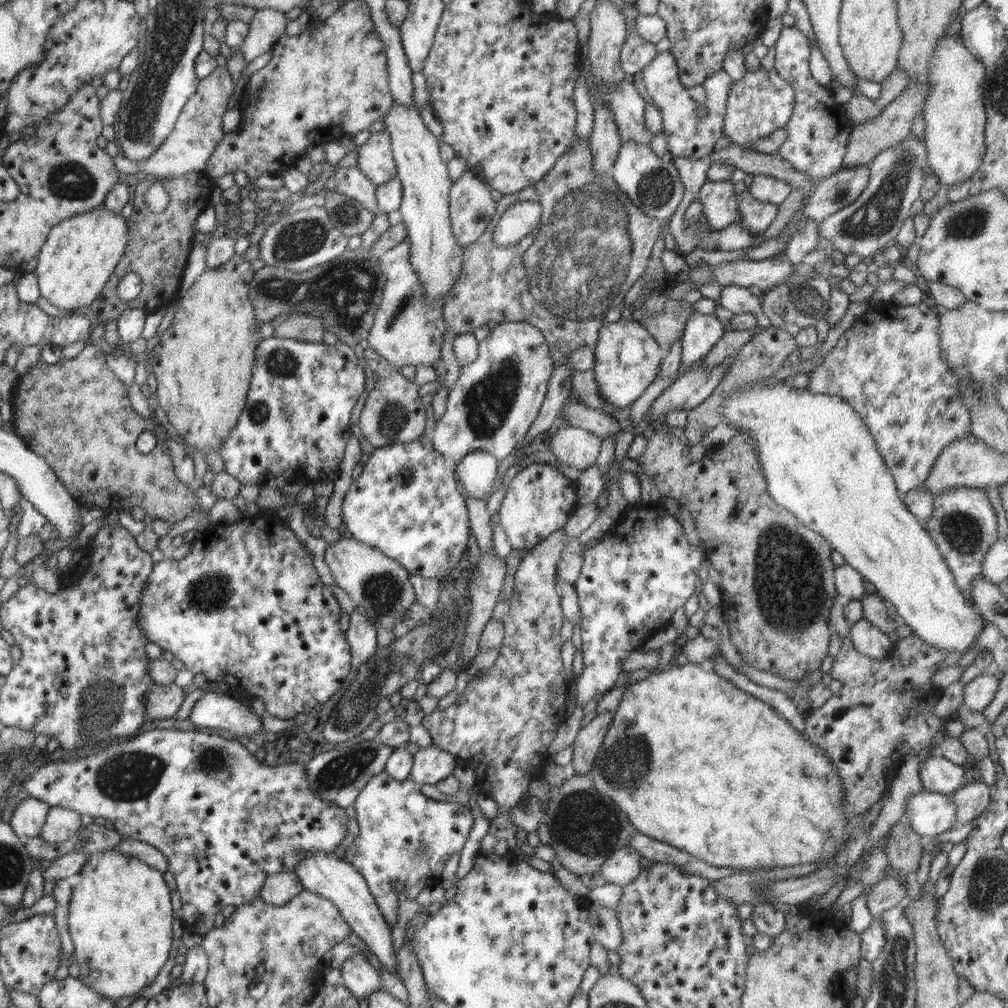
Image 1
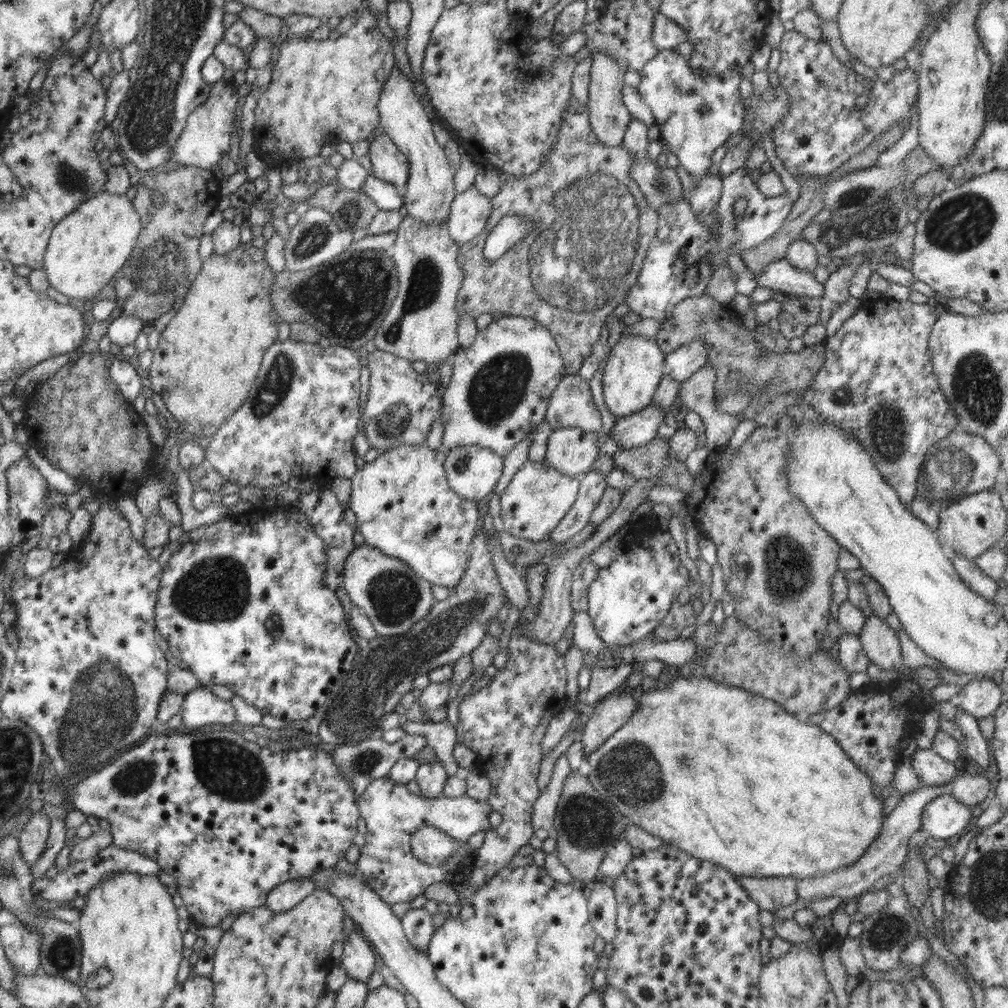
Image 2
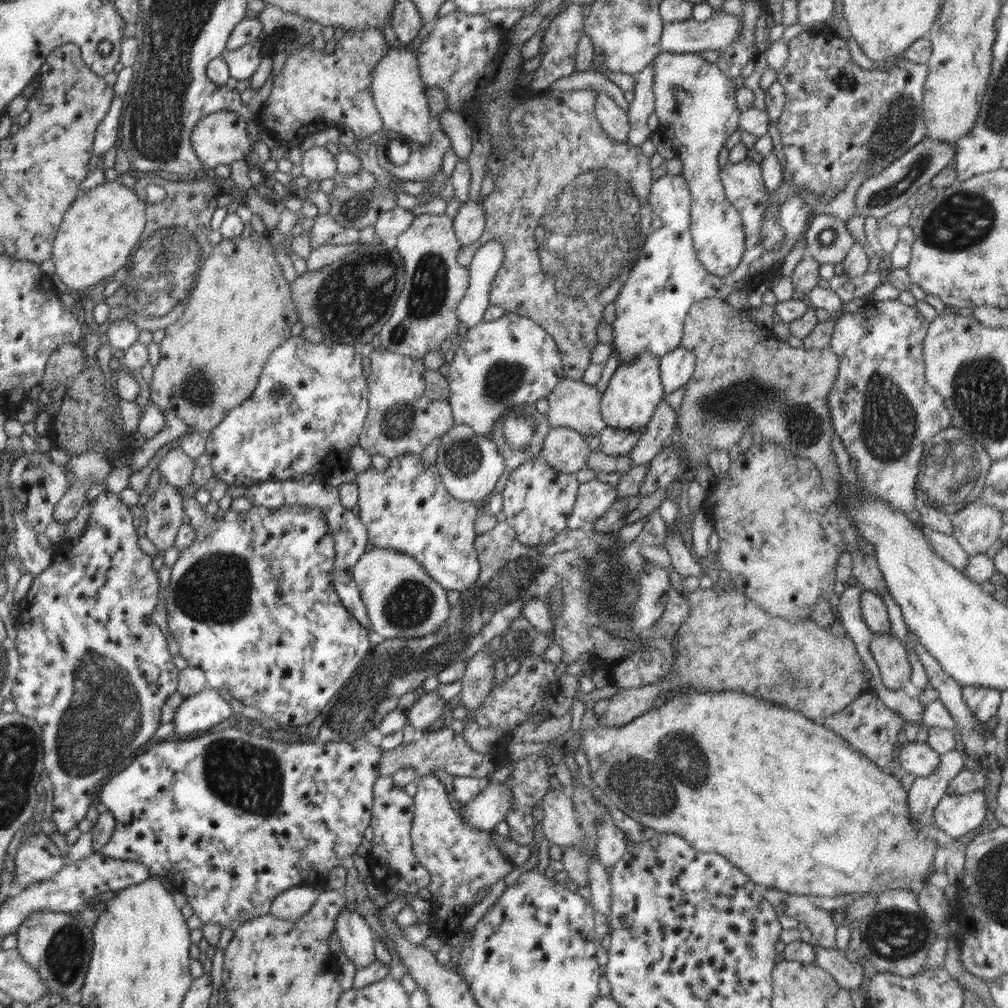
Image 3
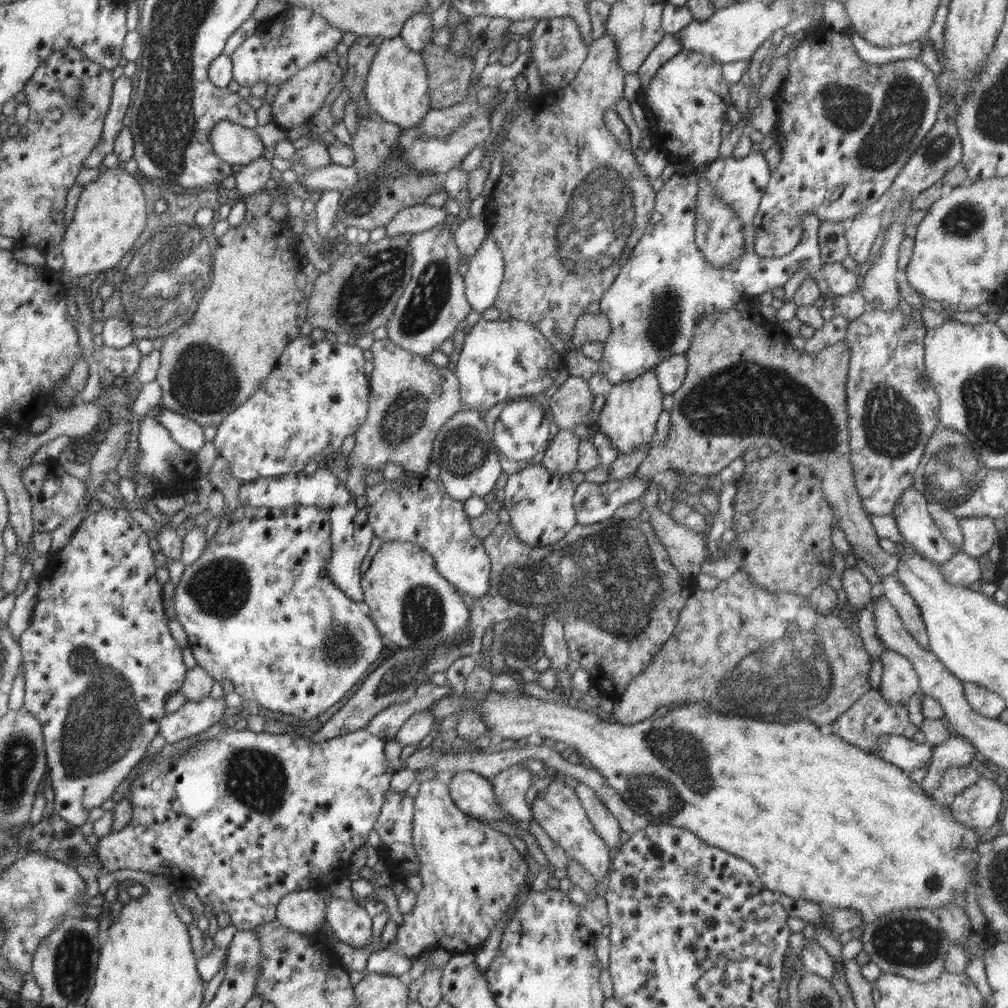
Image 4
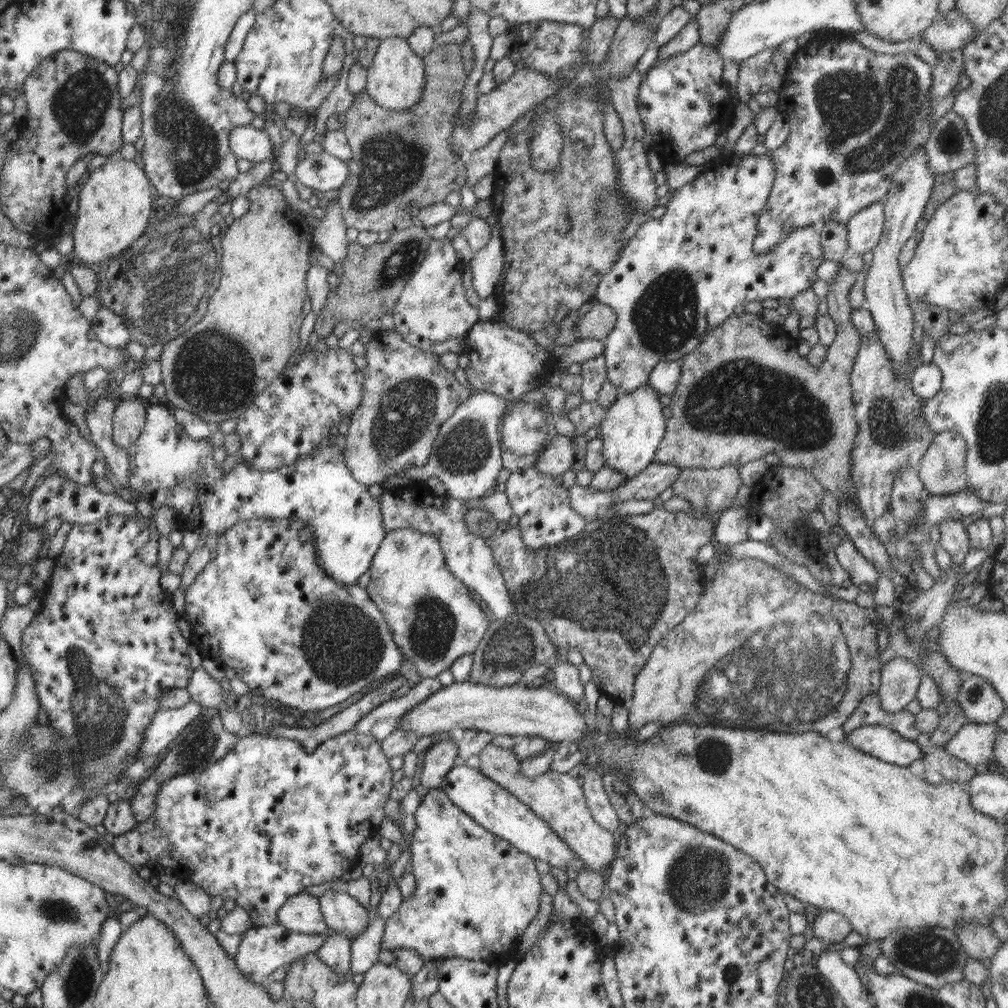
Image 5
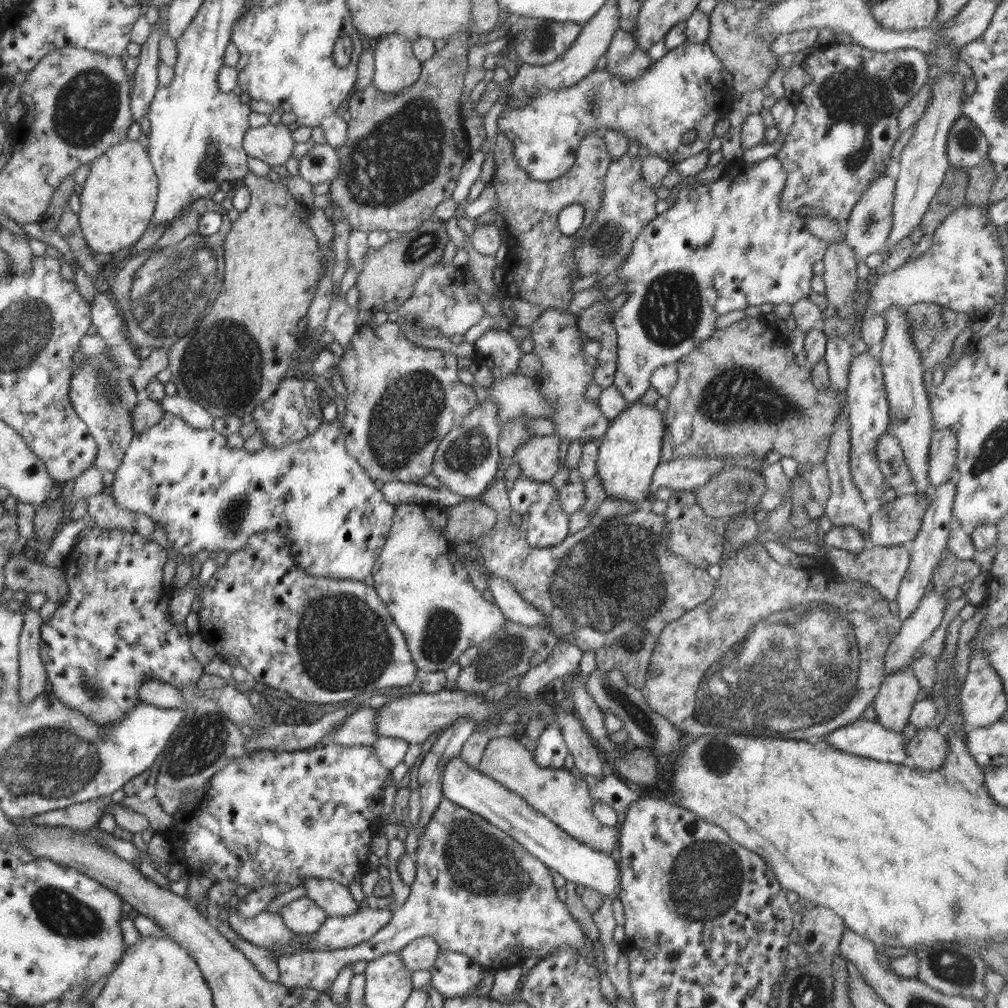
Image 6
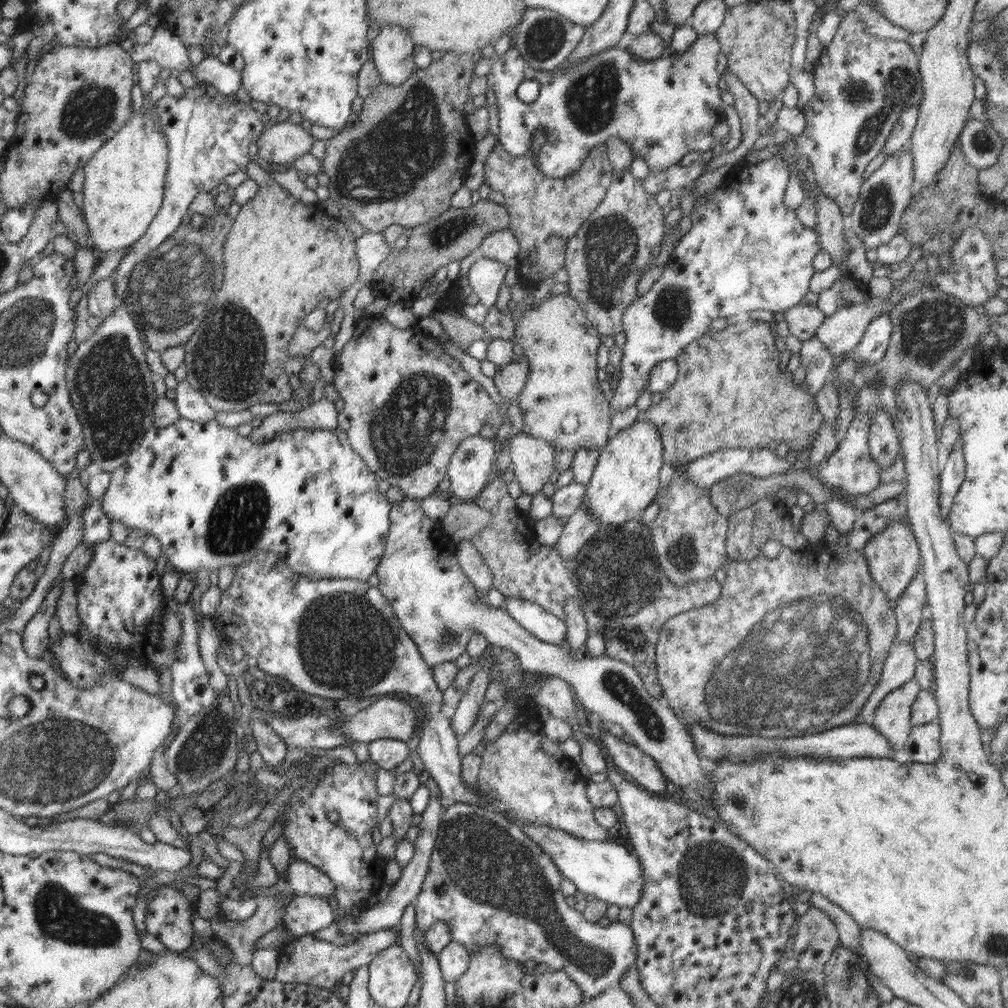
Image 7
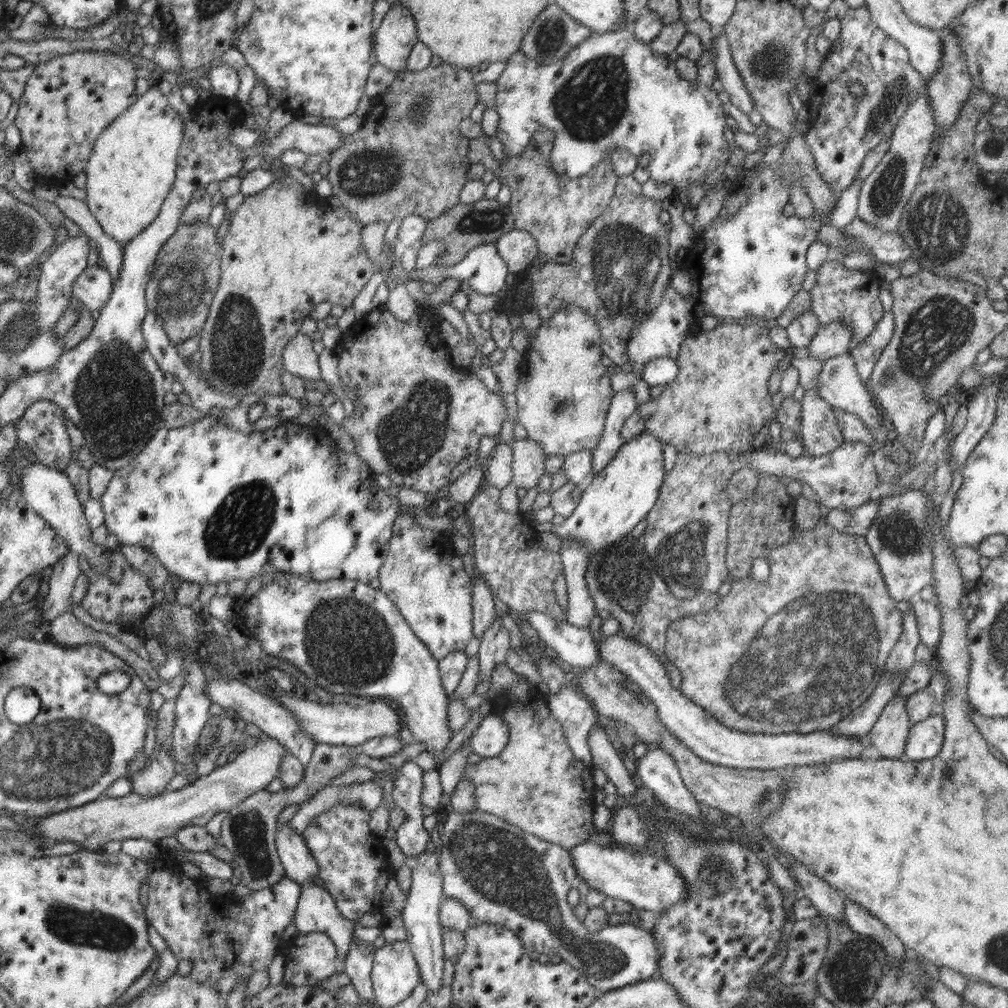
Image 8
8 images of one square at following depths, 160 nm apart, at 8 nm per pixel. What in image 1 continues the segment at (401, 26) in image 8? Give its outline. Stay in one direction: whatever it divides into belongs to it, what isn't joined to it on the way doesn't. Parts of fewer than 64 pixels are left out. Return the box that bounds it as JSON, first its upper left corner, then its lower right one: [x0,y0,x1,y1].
[384,101,462,302]

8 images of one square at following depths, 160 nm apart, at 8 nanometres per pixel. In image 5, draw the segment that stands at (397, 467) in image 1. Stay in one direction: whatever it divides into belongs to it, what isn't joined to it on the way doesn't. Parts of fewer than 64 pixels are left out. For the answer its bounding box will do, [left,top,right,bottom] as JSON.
[379,484,516,619]

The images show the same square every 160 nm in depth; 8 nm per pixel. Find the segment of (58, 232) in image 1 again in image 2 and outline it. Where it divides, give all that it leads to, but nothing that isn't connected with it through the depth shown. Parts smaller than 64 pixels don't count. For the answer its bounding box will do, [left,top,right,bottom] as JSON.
[44,190,142,299]

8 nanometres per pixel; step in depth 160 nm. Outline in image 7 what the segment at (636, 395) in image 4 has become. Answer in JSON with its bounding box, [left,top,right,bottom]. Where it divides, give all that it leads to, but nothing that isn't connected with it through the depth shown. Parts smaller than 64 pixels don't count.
[583,417,663,527]

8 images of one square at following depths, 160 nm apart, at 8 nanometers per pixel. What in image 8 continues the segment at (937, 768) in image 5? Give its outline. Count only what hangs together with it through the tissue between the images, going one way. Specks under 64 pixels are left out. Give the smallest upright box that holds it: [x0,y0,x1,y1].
[906,713,946,760]

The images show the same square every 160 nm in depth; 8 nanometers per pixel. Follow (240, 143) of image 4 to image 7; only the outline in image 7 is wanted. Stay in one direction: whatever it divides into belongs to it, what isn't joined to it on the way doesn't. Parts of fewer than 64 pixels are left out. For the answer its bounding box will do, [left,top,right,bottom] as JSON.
[257,122,314,166]

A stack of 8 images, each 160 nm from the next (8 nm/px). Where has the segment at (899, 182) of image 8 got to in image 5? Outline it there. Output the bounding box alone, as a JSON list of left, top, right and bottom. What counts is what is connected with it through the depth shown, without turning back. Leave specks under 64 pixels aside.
[845,202,884,255]

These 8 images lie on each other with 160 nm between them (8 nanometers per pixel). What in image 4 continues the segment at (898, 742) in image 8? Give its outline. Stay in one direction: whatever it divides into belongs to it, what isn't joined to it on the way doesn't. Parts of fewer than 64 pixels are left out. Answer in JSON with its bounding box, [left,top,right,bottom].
[878,649,920,704]

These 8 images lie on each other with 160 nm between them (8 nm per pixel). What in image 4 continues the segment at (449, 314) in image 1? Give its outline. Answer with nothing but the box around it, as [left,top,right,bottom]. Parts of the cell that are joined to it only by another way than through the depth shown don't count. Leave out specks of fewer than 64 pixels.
[482,34,655,359]

